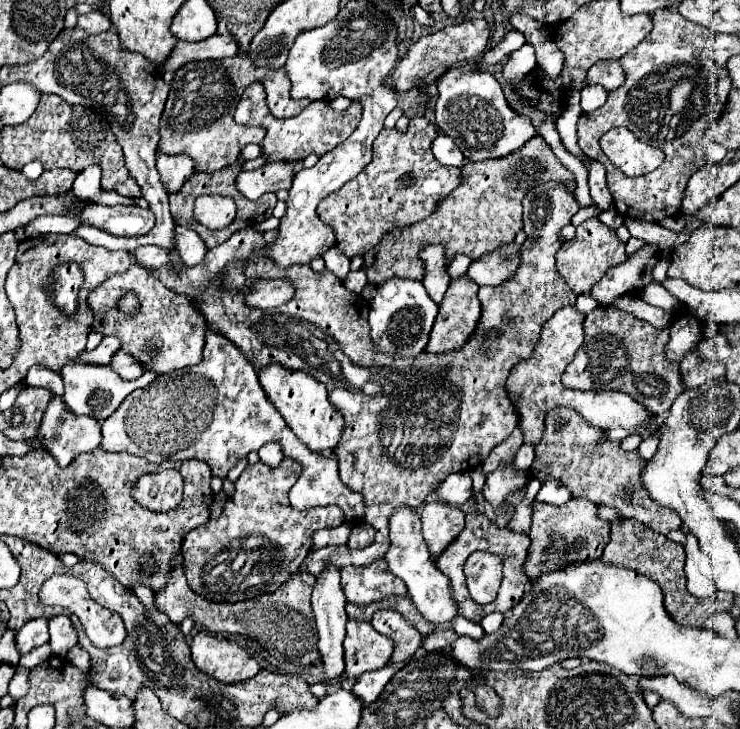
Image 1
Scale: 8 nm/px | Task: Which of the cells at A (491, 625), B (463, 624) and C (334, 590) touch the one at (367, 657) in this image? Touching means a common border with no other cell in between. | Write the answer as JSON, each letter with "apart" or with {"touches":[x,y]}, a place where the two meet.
{"A":"apart","B":"apart","C":{"touches":[343,646]}}

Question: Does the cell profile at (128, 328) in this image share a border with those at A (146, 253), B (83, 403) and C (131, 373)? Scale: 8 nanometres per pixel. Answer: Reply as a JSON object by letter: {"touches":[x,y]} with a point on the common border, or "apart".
{"A":{"touches":[142,265]},"B":{"touches":[154,371]},"C":{"touches":[135,358]}}

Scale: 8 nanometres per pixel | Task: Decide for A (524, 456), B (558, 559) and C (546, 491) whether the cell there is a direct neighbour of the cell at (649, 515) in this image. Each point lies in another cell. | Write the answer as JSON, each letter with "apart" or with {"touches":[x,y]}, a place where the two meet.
{"A":{"touches":[532,460]},"B":{"touches":[586,499]},"C":{"touches":[560,482]}}

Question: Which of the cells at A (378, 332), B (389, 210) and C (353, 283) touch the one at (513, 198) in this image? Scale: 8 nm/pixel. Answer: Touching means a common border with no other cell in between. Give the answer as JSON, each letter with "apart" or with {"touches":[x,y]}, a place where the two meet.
{"A":{"touches":[400,277]},"B":{"touches":[421,219]},"C":{"touches":[366,275]}}

